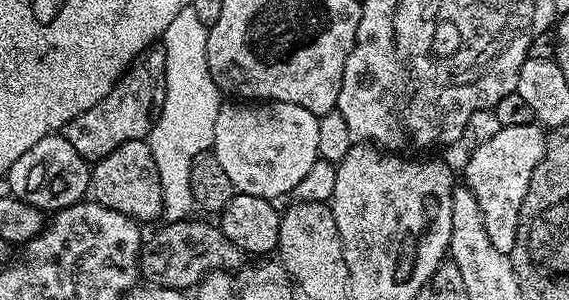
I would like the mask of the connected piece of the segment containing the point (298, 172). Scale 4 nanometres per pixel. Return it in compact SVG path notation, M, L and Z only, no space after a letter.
M240 102L237 108L221 107L218 118L214 122L214 138L211 151L218 158L222 170L226 170L226 178L230 178L236 192L254 194L258 198L275 201L276 196L287 197L306 178L310 166L318 159L318 126L320 117L310 114L310 110L302 110L302 106L294 106L290 102Z

